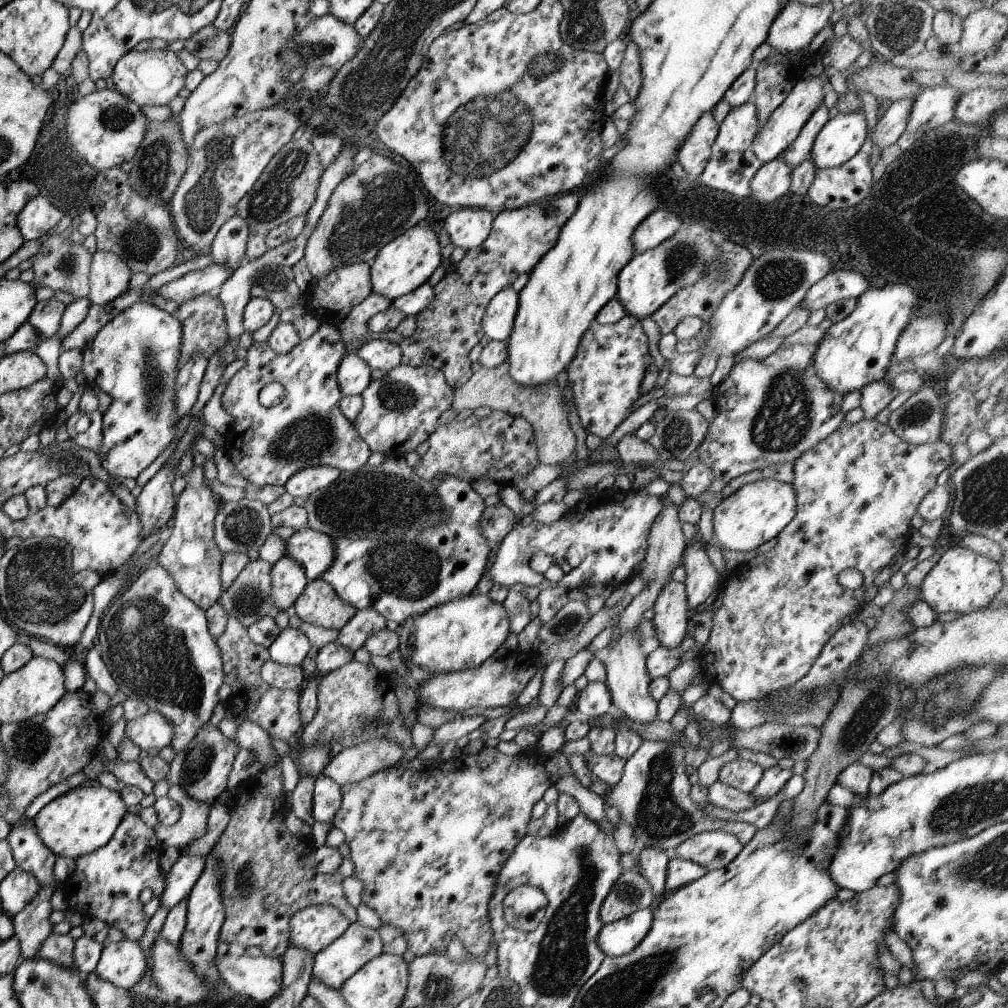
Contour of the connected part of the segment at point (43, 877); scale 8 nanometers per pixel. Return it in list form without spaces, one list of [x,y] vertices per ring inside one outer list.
[[[33,819],[31,823],[11,828],[5,840],[9,843],[10,853],[17,867],[21,867],[25,872],[32,874],[43,887],[56,888],[53,877],[54,854],[43,846],[34,829]]]

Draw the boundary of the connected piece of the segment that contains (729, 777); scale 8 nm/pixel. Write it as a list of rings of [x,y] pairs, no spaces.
[[[737,758],[719,768],[717,780],[732,786],[735,790],[751,793],[761,775],[762,769],[759,765]]]

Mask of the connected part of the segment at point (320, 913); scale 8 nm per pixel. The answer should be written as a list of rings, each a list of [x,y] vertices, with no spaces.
[[[309,905],[290,916],[289,945],[315,954],[331,944],[349,923],[347,918],[331,905]]]

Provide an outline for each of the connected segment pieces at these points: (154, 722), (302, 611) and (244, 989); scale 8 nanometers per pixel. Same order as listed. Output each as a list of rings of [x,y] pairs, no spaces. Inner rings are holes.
[[[147,711],[126,724],[125,736],[150,753],[168,753],[174,726],[157,711]]]
[[[324,580],[308,581],[303,592],[293,601],[290,613],[301,622],[339,630],[356,609],[343,602]]]
[[[225,954],[215,963],[223,983],[244,1002],[261,1004],[277,994],[281,985],[281,960],[277,957],[247,956],[239,957]]]

